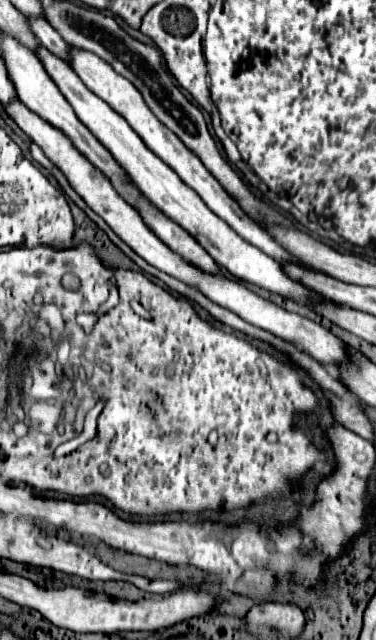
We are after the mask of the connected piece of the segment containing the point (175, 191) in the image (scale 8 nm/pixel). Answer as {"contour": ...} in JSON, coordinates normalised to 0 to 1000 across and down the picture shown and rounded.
{"contour":[[[112,72],[101,75],[101,91],[112,94],[122,113],[133,116],[133,122],[149,128],[149,134],[160,138],[160,144],[170,147],[170,153],[186,159],[186,166],[197,169],[202,181],[213,184],[213,191],[255,213],[266,216],[266,222],[298,238],[298,244],[309,247],[309,253],[340,269],[340,275],[351,278],[351,284],[372,294],[372,300],[415,322],[426,325],[447,341],[457,341],[468,350],[479,350],[500,366],[511,366],[532,381],[543,381],[543,391],[559,394],[559,400],[574,406],[574,413],[596,416],[612,428],[660,438],[691,450],[707,450],[718,456],[734,456],[755,466],[771,466],[782,472],[814,475],[819,466],[824,469],[862,469],[851,459],[809,450],[798,441],[782,441],[777,434],[766,434],[750,422],[750,416],[723,406],[718,400],[707,400],[702,394],[691,394],[681,384],[660,381],[649,372],[638,372],[596,344],[585,344],[543,316],[537,309],[500,294],[473,272],[441,259],[410,238],[399,238],[388,231],[388,225],[372,219],[372,213],[362,213],[362,206],[351,206],[346,194],[324,184],[309,181],[309,175],[298,175],[298,169],[287,169],[287,163],[277,163],[250,144],[239,144],[218,125],[207,122],[207,116],[170,100],[160,91],[138,88],[138,81],[117,78]]]}

